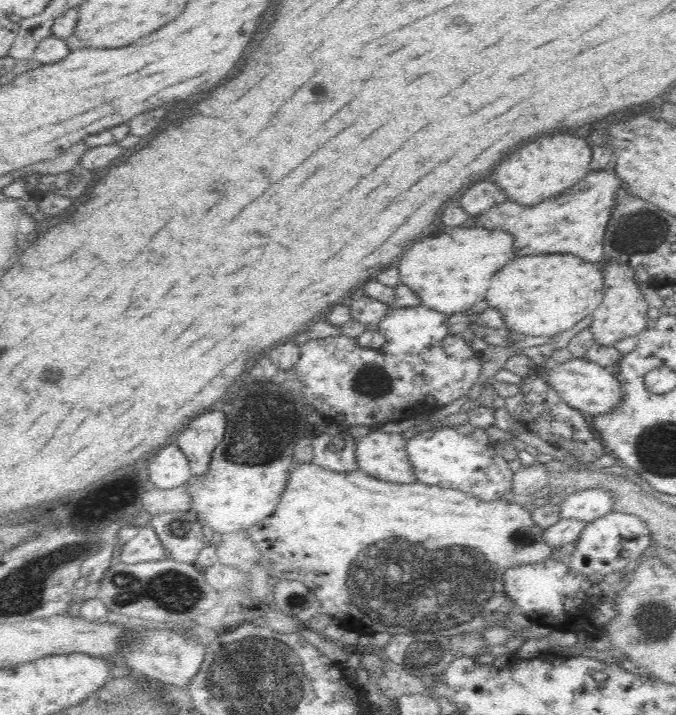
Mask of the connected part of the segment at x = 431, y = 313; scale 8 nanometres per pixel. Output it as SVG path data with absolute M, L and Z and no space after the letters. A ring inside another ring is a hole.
M422 304L415 307L394 307L388 310L386 316L377 327L385 337L386 342L396 343L398 347L406 352L410 345L433 343L440 338L444 340L445 336L449 334L447 323L450 318L450 315L443 314L437 310L430 310L430 308Z

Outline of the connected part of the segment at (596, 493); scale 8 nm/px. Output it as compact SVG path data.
M588 489L565 496L559 504L561 518L574 518L588 524L612 511L614 497L606 490Z

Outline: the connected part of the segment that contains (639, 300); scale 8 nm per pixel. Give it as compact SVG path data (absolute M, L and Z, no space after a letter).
M608 260L604 276L604 298L593 312L588 327L594 335L595 342L600 346L615 346L619 345L622 338L640 334L648 326L649 307L644 299L645 288L635 278L631 266L624 266L617 260Z

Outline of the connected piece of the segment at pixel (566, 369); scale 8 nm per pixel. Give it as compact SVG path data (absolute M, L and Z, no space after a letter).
M576 357L568 362L550 361L547 362L547 366L550 374L548 374L546 383L556 389L565 403L579 410L585 416L606 414L606 412L618 408L618 404L624 398L624 388L607 367L587 361L585 358Z

